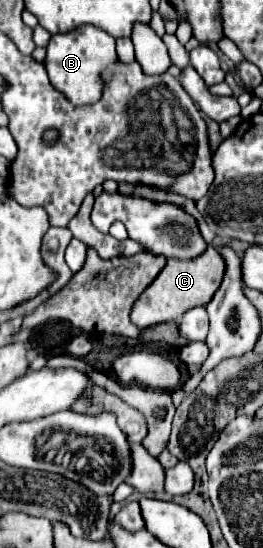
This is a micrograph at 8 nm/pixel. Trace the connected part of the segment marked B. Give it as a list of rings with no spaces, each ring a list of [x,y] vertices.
[[[83,24],[63,36],[51,36],[47,44],[45,68],[53,88],[63,92],[67,100],[71,100],[73,104],[95,104],[95,100],[103,96],[103,76],[111,72],[111,64],[115,64],[115,60],[115,38],[95,26]]]

